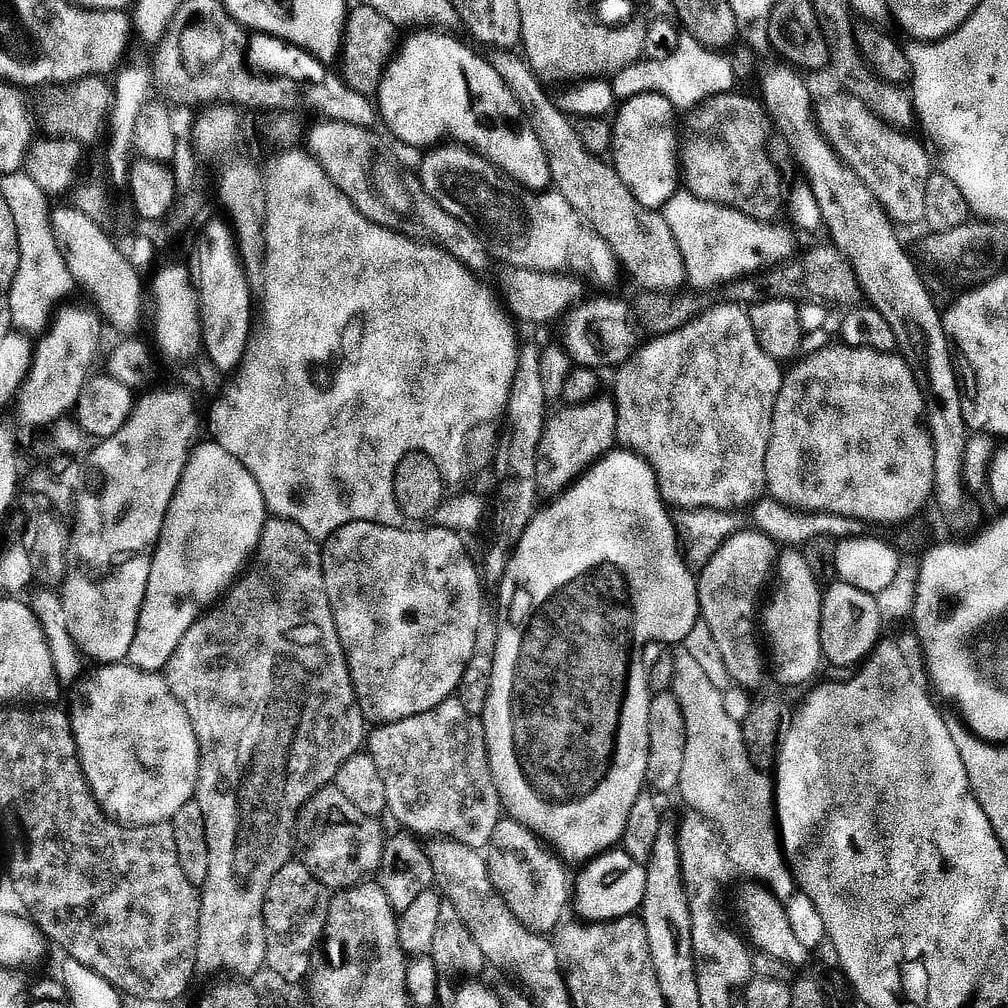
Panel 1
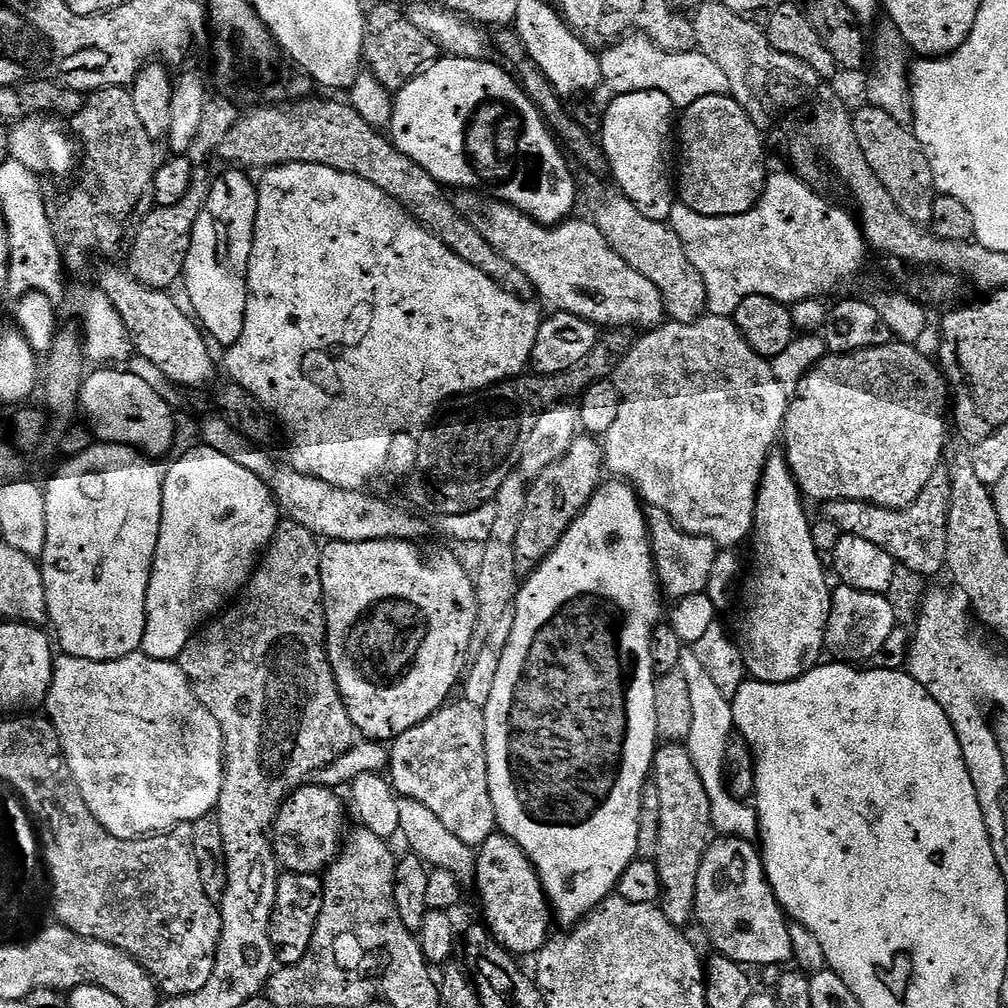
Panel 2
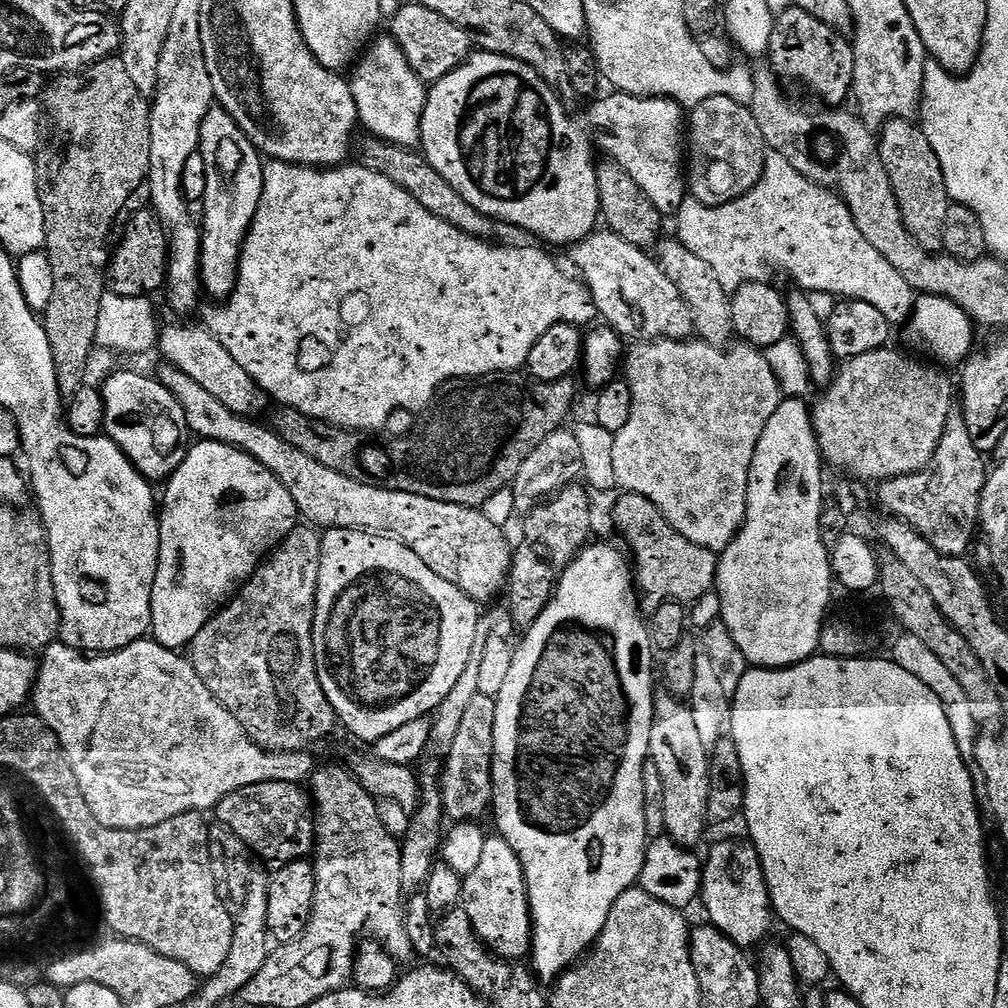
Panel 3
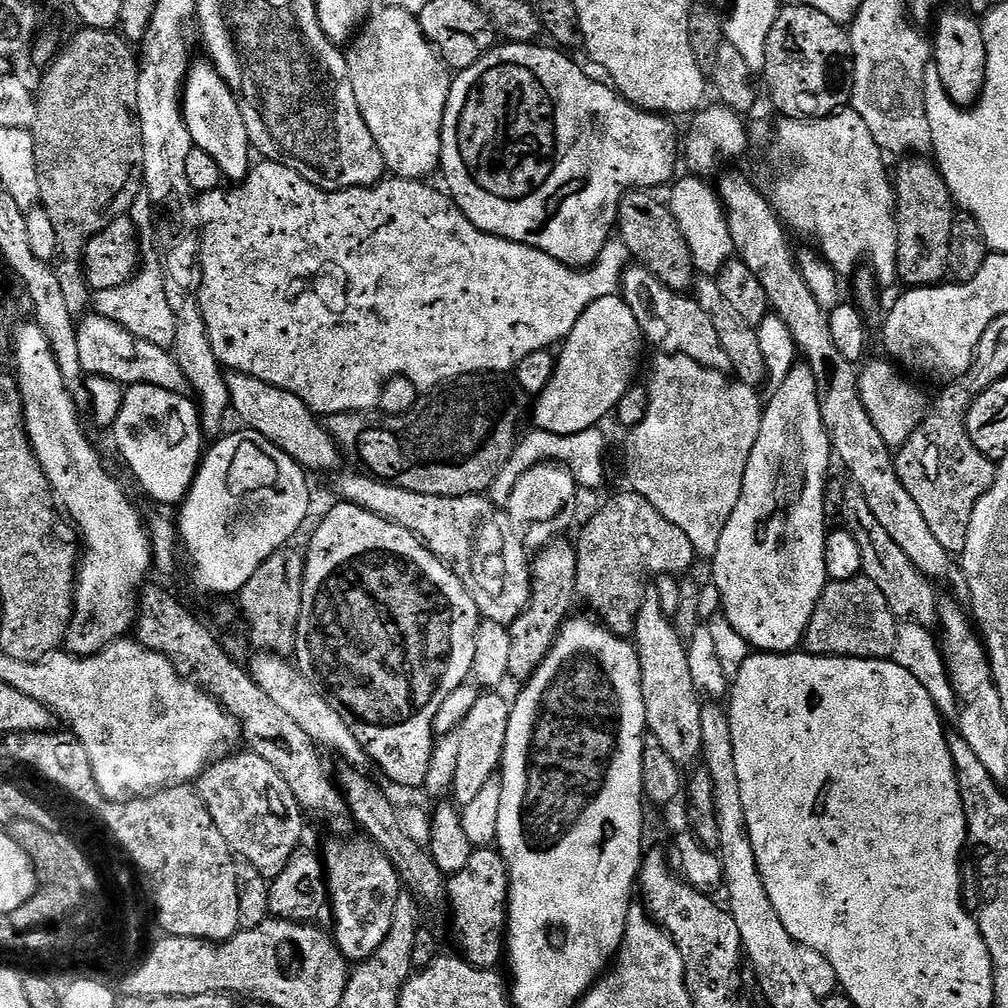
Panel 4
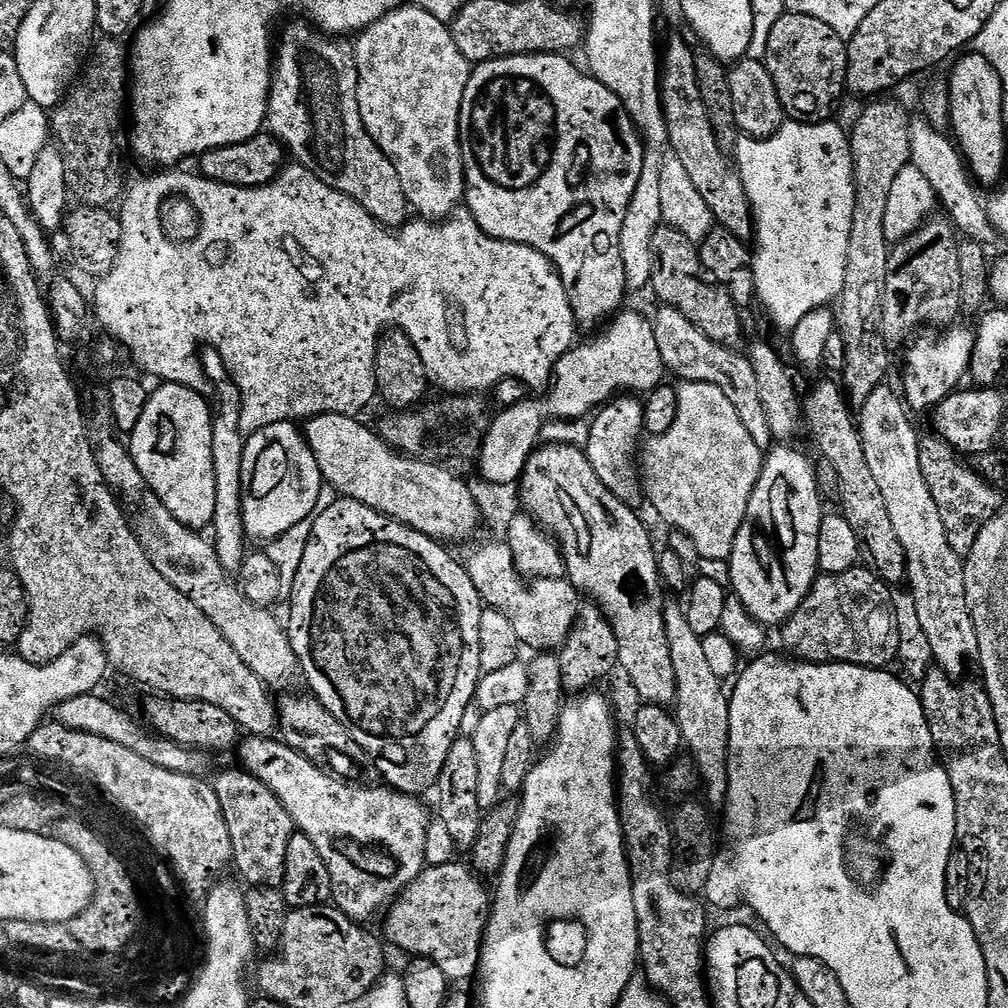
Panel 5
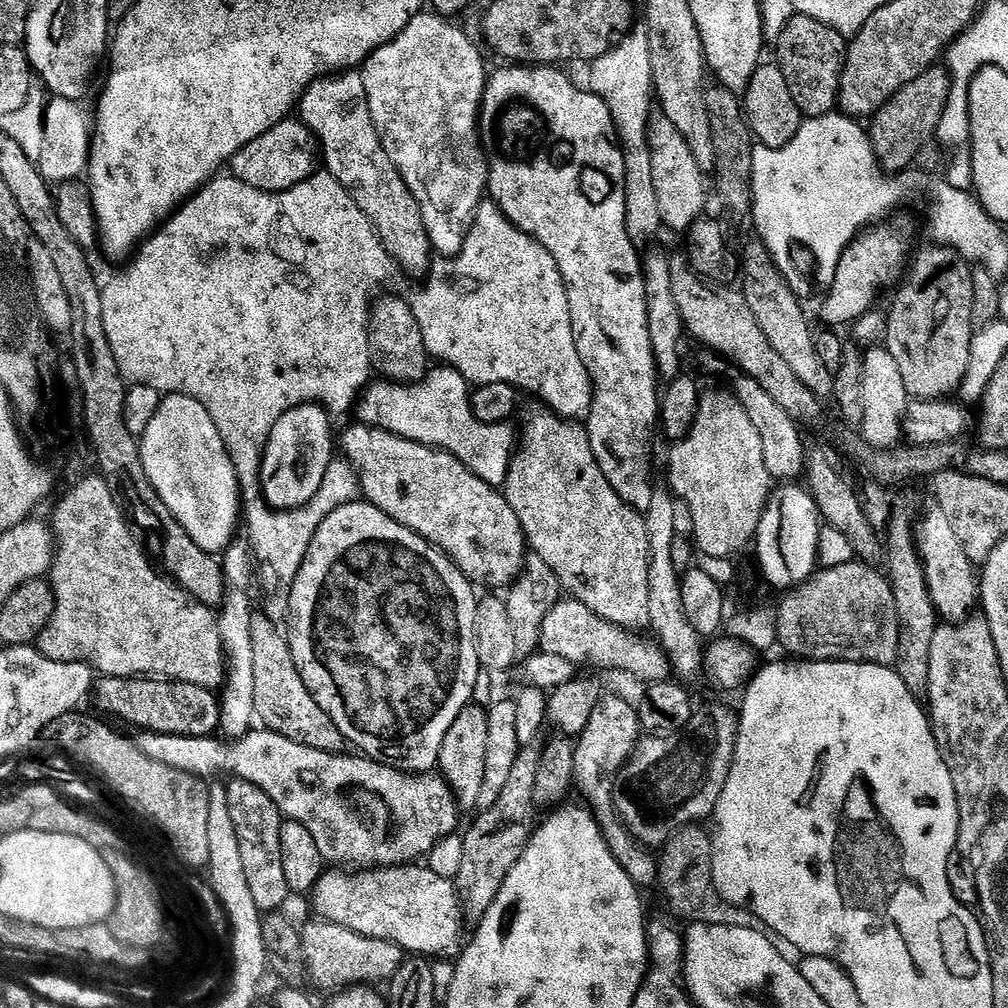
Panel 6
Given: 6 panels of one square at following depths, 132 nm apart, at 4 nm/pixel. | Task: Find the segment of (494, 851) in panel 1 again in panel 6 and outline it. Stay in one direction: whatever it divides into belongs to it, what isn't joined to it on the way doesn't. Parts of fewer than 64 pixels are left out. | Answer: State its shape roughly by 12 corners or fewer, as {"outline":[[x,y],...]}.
{"outline":[[416,862],[325,871],[321,921],[420,958],[461,943],[455,883]]}

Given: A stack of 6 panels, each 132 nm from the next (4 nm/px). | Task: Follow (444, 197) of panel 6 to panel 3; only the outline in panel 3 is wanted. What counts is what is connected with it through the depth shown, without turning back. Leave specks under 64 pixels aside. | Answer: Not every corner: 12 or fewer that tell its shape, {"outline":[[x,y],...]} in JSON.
{"outline":[[385,34],[350,83],[359,123],[420,143],[426,84]]}

